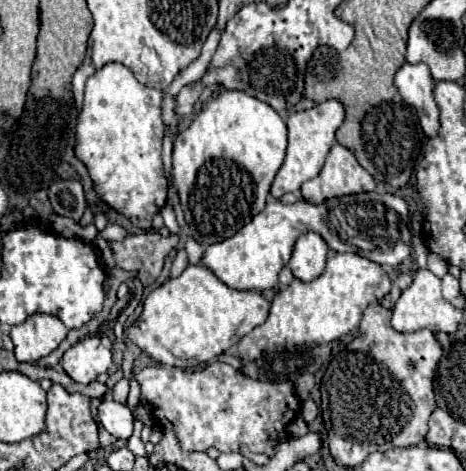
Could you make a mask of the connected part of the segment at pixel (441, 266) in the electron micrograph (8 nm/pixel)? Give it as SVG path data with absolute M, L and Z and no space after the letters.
M429 254L429 260L427 260L427 268L437 276L437 278L443 278L449 270L447 262L443 258L439 258L437 254Z

